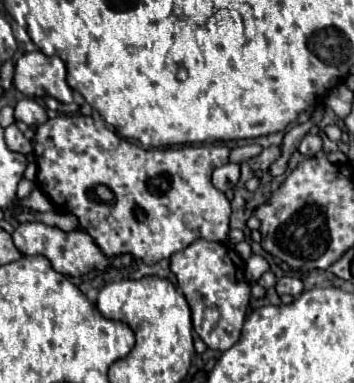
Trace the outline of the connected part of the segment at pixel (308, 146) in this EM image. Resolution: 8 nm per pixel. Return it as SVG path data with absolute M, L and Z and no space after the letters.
M307 134L305 138L303 138L303 142L299 144L299 152L303 154L303 156L315 156L317 152L321 152L321 148L323 148L323 140L321 140L321 136L319 134Z

